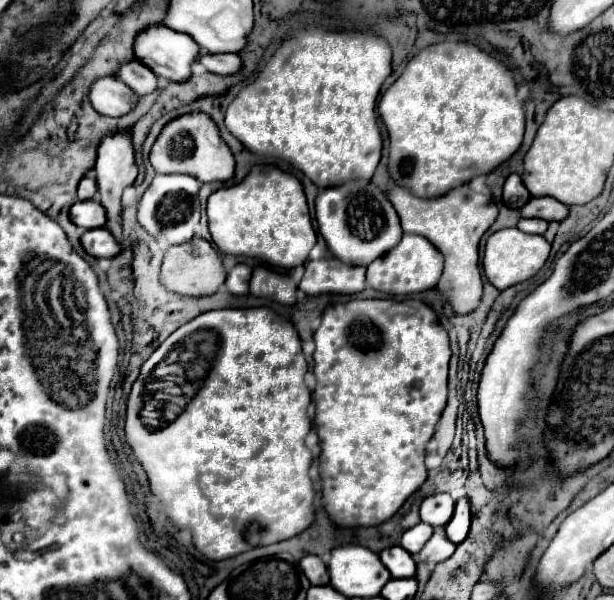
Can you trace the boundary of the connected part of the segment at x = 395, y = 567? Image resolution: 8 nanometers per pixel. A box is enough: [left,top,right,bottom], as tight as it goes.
[380,548,416,578]

